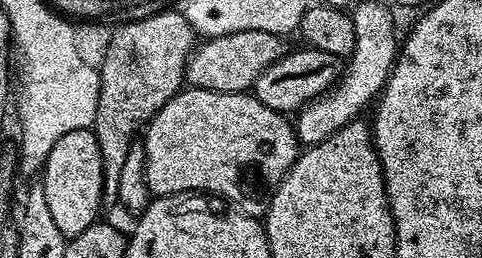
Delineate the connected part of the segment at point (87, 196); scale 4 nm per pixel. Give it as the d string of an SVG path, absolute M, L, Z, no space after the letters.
M87 128L65 134L53 146L53 150L49 151L47 162L41 171L41 179L50 213L53 214L61 234L70 238L96 223L98 216L95 215L103 204L103 163L94 131Z

